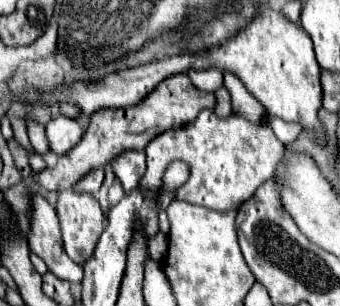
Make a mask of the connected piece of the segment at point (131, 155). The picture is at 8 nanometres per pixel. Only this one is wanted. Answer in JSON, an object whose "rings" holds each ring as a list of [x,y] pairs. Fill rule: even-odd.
{"rings":[[[127,150],[117,156],[111,166],[123,186],[123,192],[131,192],[139,186],[139,180],[145,174],[145,154],[141,150]]]}

